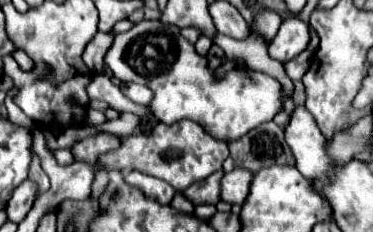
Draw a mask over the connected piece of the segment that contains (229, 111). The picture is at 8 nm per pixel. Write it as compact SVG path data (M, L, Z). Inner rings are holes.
M159 19L137 21L129 31L113 37L113 45L105 53L105 65L123 81L141 83L153 89L153 115L171 125L181 119L197 121L205 131L221 141L237 139L257 125L271 121L281 111L281 83L267 73L227 71L223 79L215 79L207 67L207 59L197 55L193 45L181 35L177 25L165 25Z

